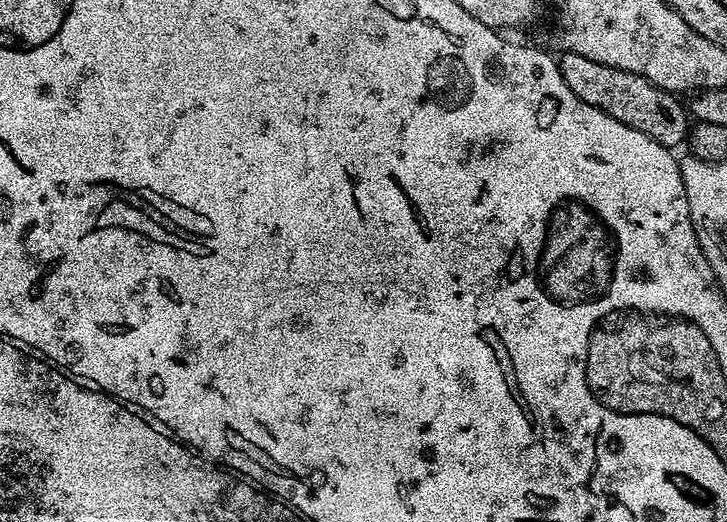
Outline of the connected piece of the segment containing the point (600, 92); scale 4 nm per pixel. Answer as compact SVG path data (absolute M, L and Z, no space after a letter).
M564 52L561 57L558 63L562 78L566 78L566 86L570 86L570 90L574 90L574 94L578 94L582 102L630 126L630 130L642 130L646 138L654 138L654 142L658 142L663 148L679 149L679 144L689 139L689 113L685 105L683 108L676 101L679 99L673 93L662 90L638 74L630 74L614 66L602 66L602 62L594 62L590 58L582 58L582 54Z

